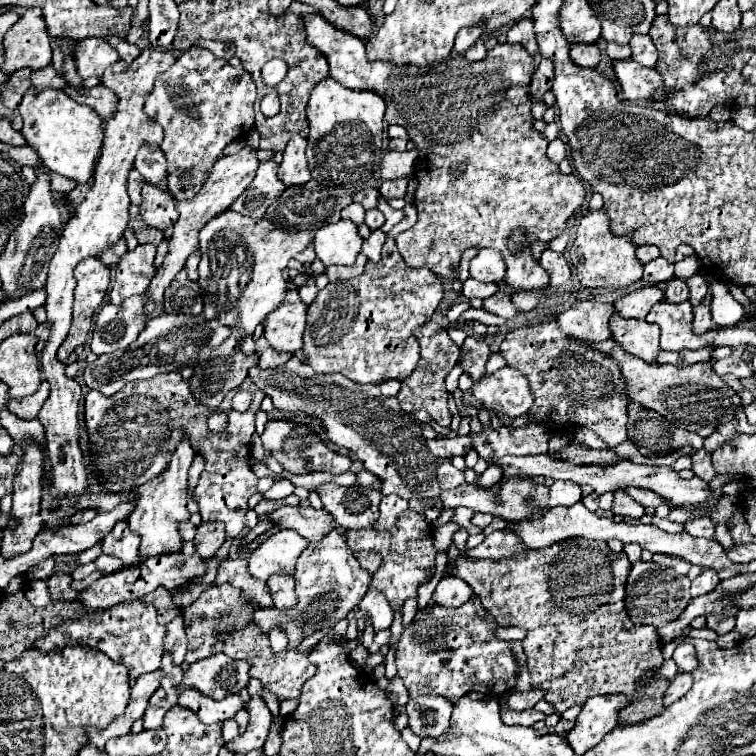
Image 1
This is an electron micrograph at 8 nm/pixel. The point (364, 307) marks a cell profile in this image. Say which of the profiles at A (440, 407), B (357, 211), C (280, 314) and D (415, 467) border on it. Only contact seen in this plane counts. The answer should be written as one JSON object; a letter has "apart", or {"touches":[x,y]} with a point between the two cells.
{"A":{"touches":[418,347]},"B":"apart","C":{"touches":[303,332]},"D":{"touches":[333,373]}}

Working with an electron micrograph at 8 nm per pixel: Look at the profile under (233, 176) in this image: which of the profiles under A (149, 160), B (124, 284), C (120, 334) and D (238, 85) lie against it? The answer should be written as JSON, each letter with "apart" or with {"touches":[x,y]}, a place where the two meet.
{"A":"apart","B":{"touches":[150,281]},"C":{"touches":[144,311]},"D":{"touches":[204,183]}}

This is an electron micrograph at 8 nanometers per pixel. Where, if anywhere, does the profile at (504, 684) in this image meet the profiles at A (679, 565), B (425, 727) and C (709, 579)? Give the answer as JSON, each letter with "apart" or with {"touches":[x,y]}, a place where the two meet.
{"A":"apart","B":{"touches":[433,694]},"C":"apart"}

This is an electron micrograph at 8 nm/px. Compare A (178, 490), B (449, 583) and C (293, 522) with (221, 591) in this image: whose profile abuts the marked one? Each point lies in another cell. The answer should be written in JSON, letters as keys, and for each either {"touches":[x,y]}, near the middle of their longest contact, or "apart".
{"A":"apart","B":"apart","C":"apart"}

